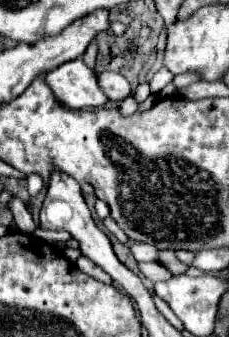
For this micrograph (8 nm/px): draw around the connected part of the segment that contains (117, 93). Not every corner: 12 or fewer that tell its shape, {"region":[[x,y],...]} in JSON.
{"region":[[101,72],[99,86],[121,102],[133,94],[129,80],[117,72]]}

